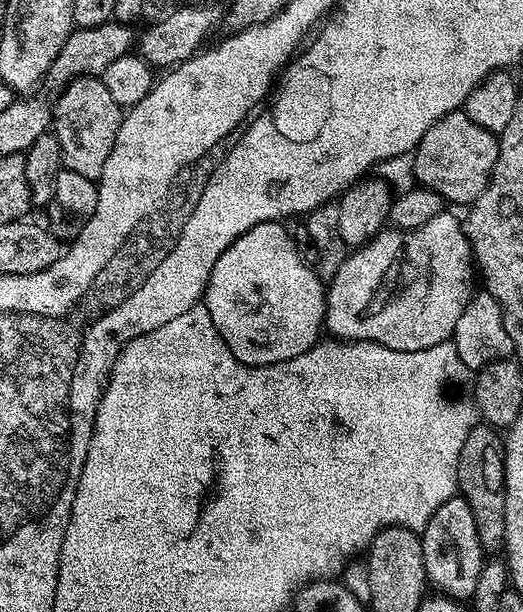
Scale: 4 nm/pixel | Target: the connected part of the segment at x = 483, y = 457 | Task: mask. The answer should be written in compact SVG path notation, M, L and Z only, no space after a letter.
M477 424L462 444L462 456L458 456L459 497L470 504L474 515L474 528L478 528L478 540L486 552L503 551L506 536L506 488L504 487L504 443L501 435L487 424Z

